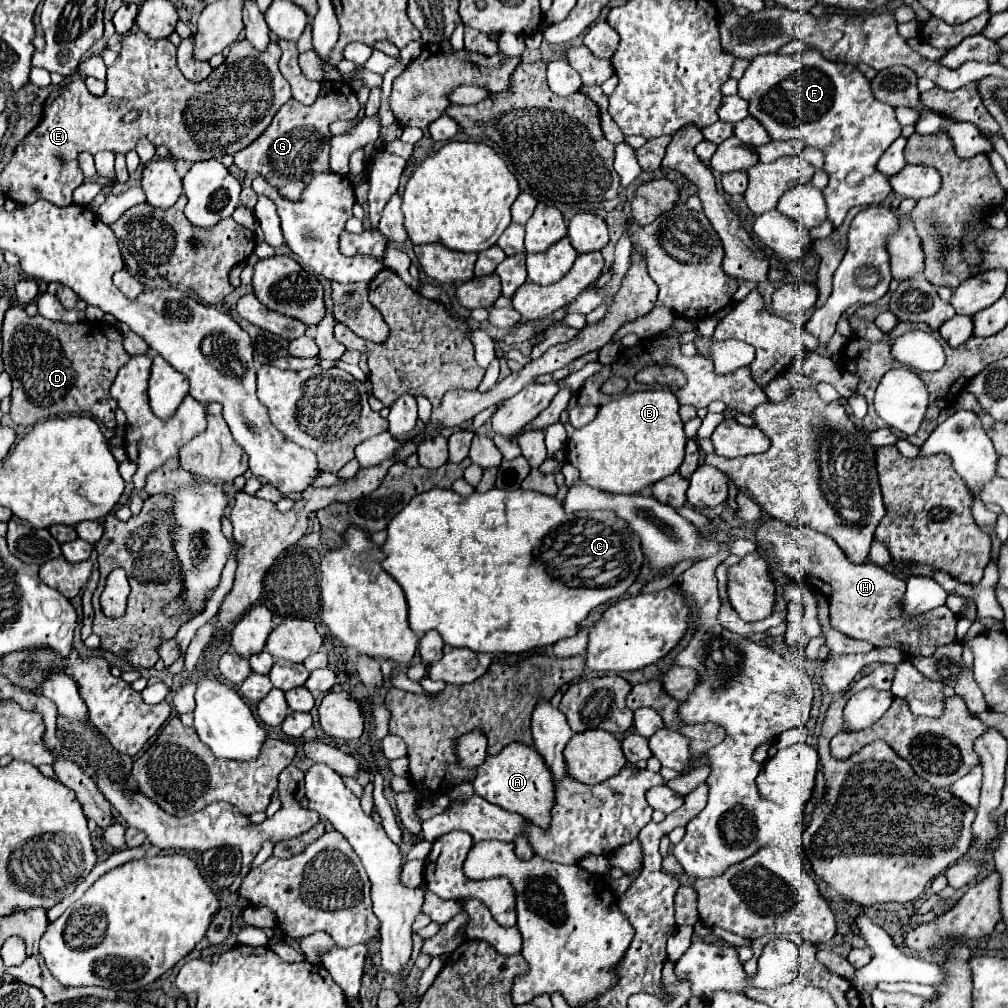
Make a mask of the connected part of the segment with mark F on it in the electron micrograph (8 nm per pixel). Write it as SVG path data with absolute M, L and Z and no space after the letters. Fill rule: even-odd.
M806 49L798 55L768 53L750 61L744 77L738 81L738 95L748 101L748 113L758 119L772 139L802 139L806 147L816 147L824 153L824 171L830 177L824 199L828 207L828 219L838 229L848 213L856 205L878 205L890 193L890 181L876 169L880 155L900 137L900 123L894 109L874 99L868 79L856 69L844 63L834 63L822 57L818 49Z

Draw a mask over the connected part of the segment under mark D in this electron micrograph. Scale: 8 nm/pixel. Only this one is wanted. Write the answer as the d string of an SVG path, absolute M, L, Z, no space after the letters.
M16 303L6 311L4 329L2 329L2 359L4 371L12 379L12 397L10 397L10 417L16 425L30 427L40 421L48 421L58 415L72 413L90 413L94 419L102 421L108 429L116 427L114 411L116 401L110 397L110 383L116 379L118 369L130 359L122 347L122 335L116 327L108 323L76 323L66 325L60 321L44 319L42 315L28 317L24 305Z

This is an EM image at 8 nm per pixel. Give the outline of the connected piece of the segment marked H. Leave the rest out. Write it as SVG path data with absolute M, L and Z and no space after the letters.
M768 519L756 531L758 541L770 541L780 559L780 569L796 583L820 591L830 601L832 627L852 639L862 639L874 647L898 647L906 655L932 655L940 645L956 639L958 617L948 607L932 609L924 619L902 613L900 601L906 591L906 581L892 575L874 563L852 563L844 551L824 533L808 527L790 527L778 519Z

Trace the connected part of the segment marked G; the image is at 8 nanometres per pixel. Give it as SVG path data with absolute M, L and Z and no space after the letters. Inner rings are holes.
M322 81L320 95L314 101L314 105L308 107L294 99L284 103L282 109L278 109L278 113L274 115L270 127L266 127L266 131L258 139L254 139L254 143L250 143L250 147L244 147L242 151L238 151L238 155L234 155L234 165L244 173L262 175L270 185L278 187L284 197L298 199L302 195L302 189L310 181L310 175L314 175L314 171L328 169L328 153L330 153L330 129L328 127L330 127L330 123L334 123L338 119L356 119L358 111L360 111L360 107L358 107L358 99L356 99L352 85L348 85L344 81Z

